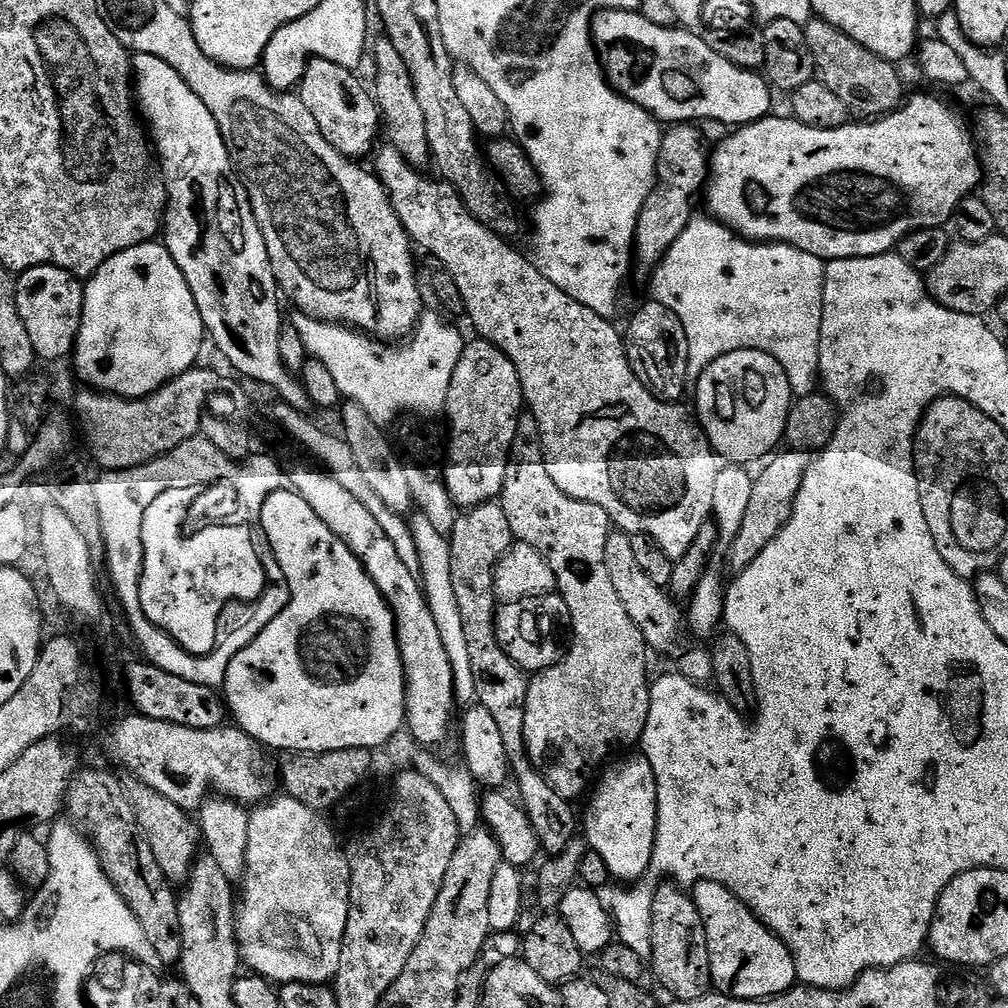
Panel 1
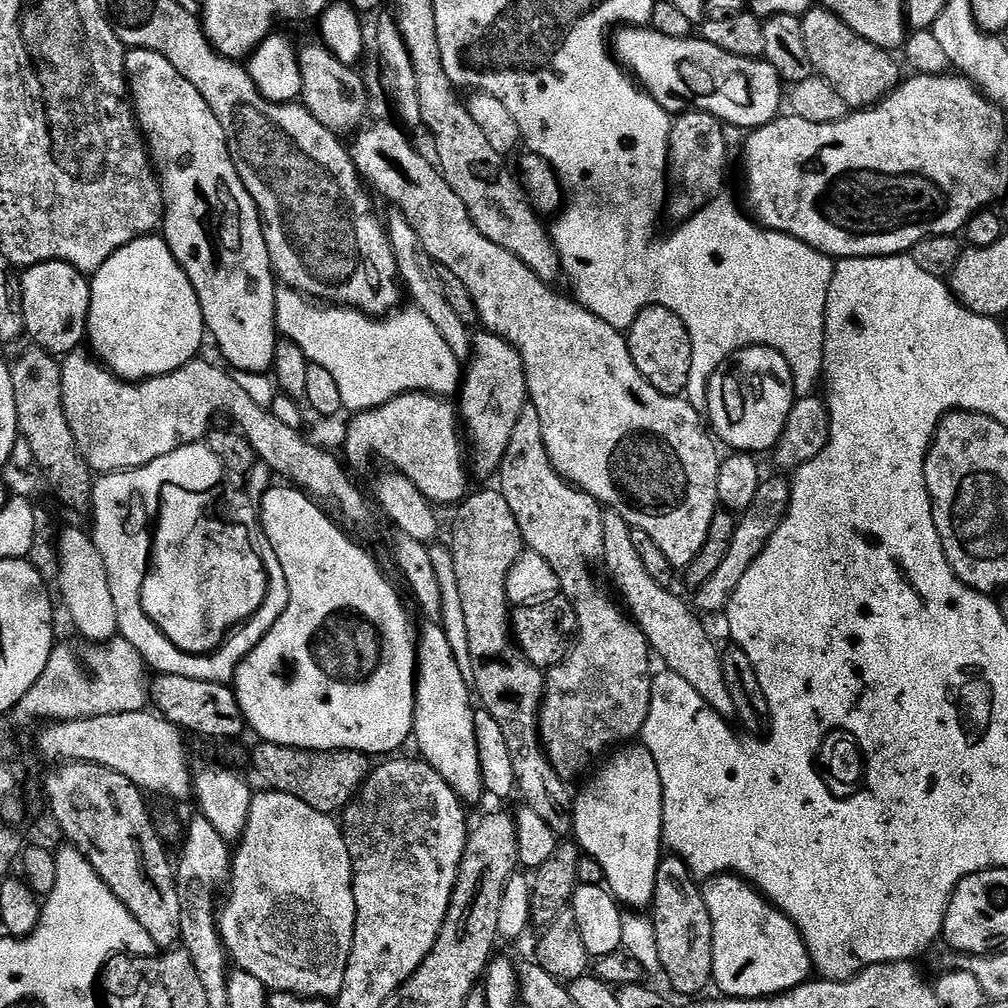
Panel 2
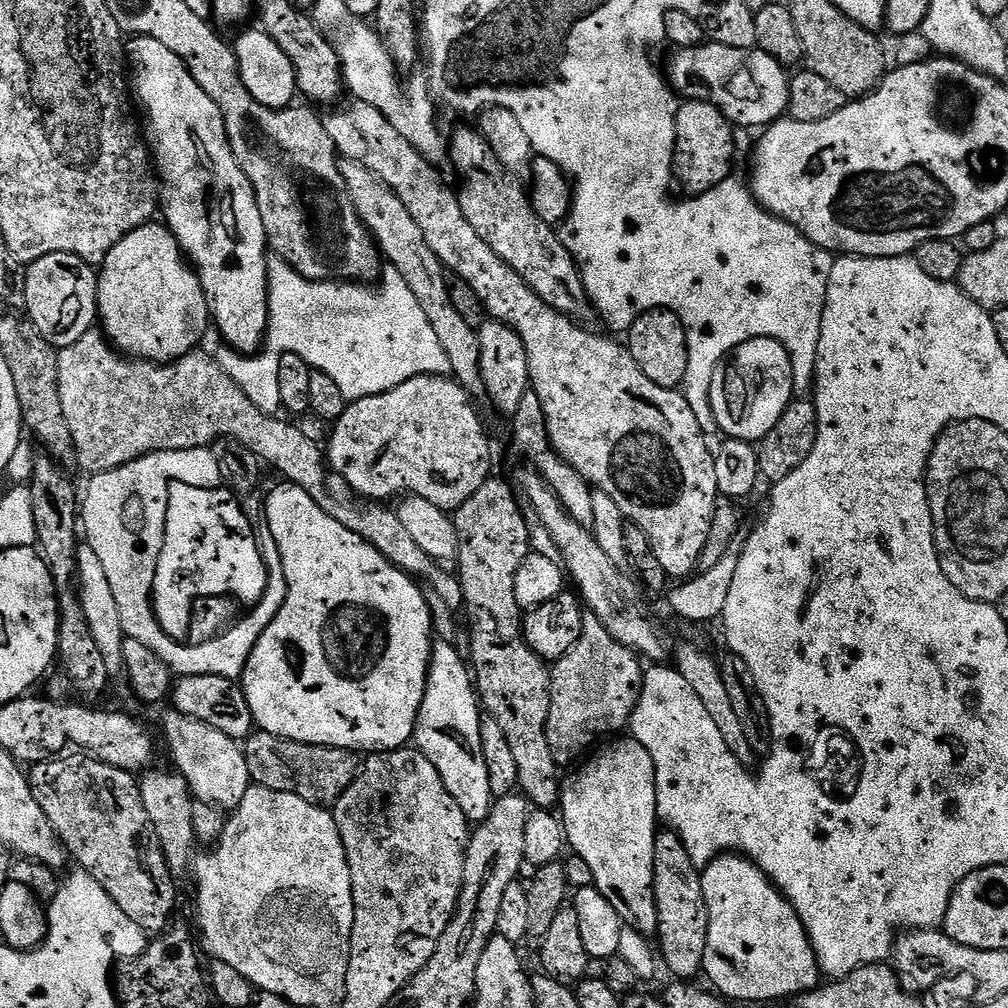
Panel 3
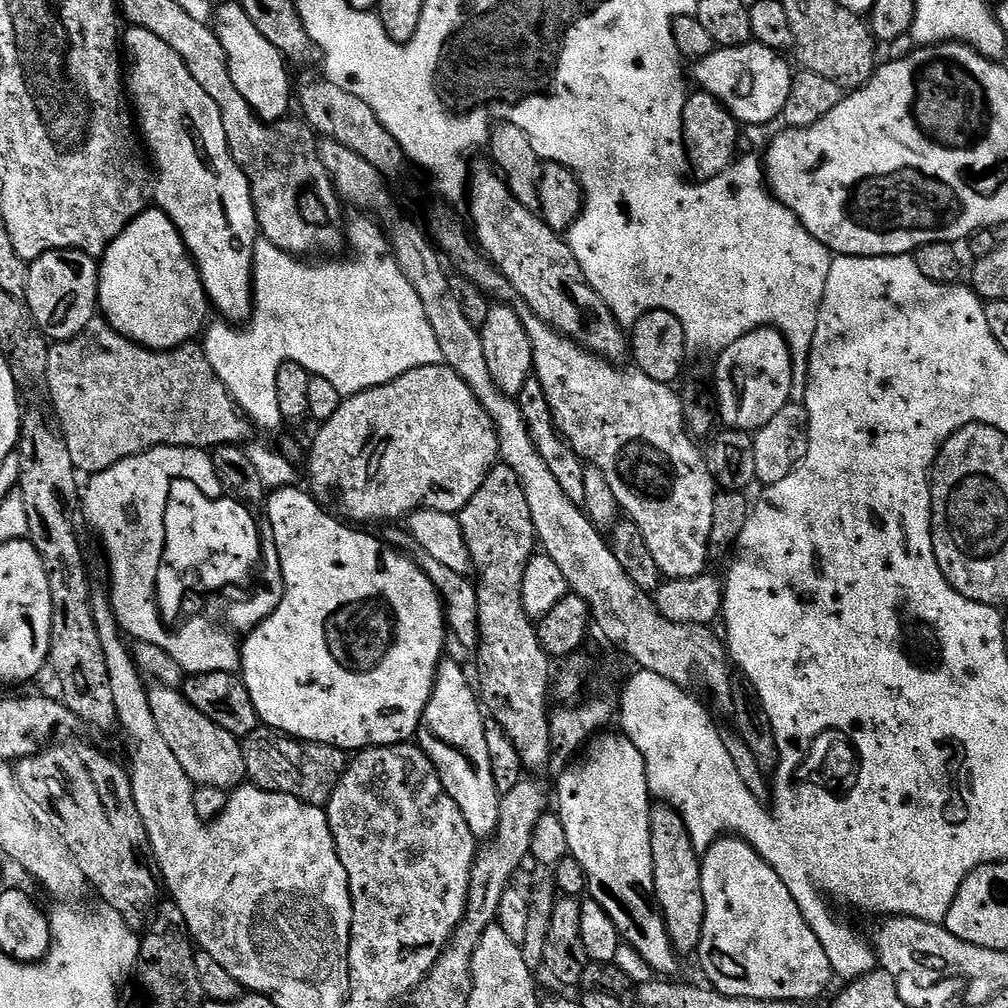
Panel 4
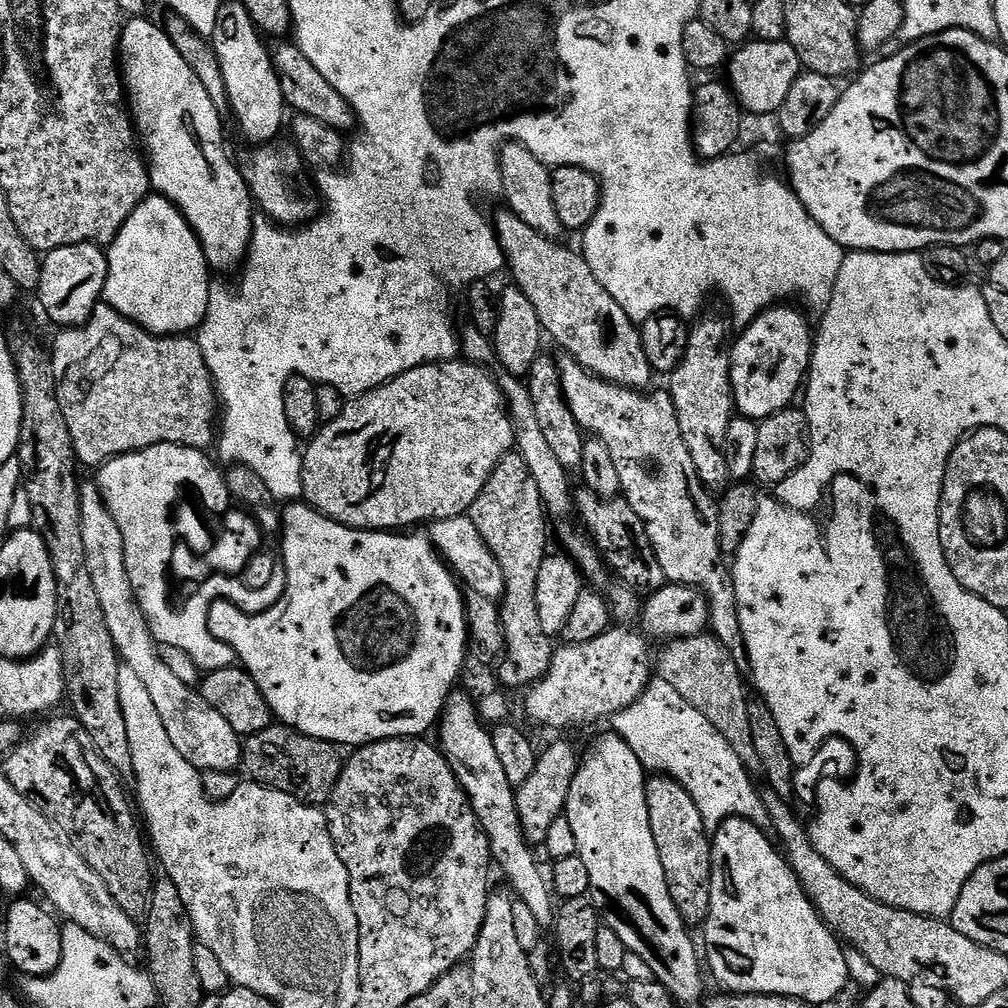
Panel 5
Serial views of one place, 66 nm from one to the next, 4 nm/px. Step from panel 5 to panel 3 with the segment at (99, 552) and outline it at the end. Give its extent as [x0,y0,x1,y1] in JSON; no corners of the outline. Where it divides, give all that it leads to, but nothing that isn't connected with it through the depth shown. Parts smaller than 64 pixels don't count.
[164,710,253,810]

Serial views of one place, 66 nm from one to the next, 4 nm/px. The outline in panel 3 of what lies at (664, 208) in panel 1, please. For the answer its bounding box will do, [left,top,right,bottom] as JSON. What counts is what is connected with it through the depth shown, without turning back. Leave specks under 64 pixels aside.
[674,100,736,197]

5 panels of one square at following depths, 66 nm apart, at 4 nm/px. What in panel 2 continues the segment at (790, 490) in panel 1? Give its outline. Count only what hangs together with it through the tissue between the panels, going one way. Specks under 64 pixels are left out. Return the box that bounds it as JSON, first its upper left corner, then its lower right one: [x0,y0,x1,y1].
[694,479,790,613]

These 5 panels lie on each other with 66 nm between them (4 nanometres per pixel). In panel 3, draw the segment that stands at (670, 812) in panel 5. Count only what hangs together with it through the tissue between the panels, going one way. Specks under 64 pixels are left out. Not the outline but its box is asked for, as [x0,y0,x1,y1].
[654,830,708,982]

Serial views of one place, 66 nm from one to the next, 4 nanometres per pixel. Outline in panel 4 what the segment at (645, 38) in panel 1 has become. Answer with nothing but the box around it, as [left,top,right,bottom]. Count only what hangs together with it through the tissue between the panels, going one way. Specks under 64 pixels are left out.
[690,42,794,125]

